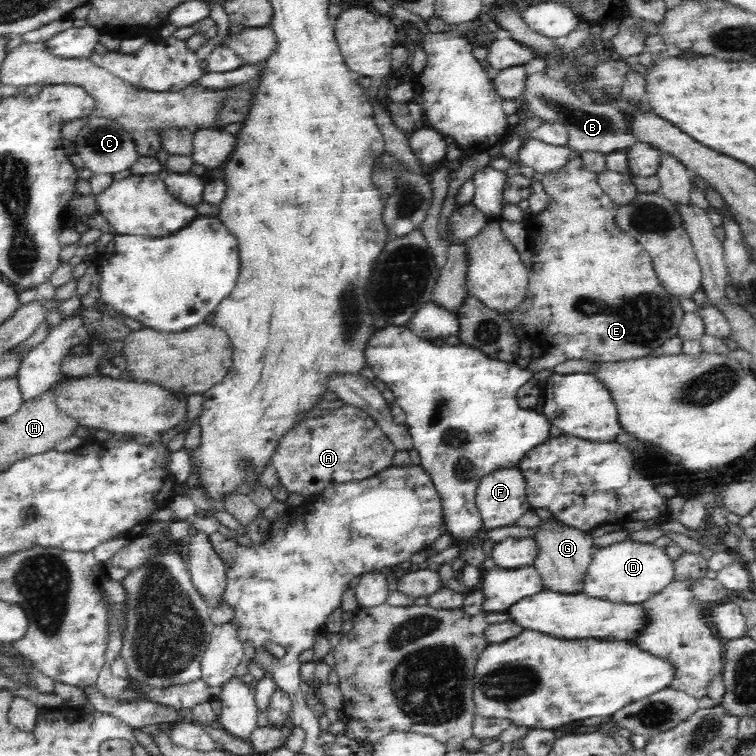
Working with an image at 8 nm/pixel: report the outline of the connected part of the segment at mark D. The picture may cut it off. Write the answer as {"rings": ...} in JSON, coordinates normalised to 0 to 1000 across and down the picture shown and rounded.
{"rings":[[[825,714],[787,726],[772,762],[771,784],[810,798],[854,798],[890,770],[892,743],[880,729],[864,720]]]}

